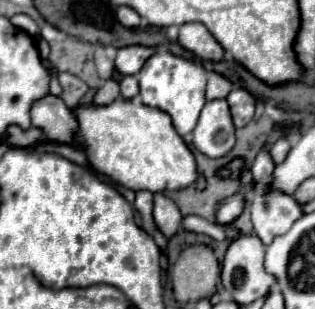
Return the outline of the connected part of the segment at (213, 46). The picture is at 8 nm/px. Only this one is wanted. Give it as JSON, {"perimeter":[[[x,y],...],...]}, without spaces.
{"perimeter":[[[186,23],[178,31],[178,41],[184,49],[206,61],[220,61],[224,51],[202,23]]]}

